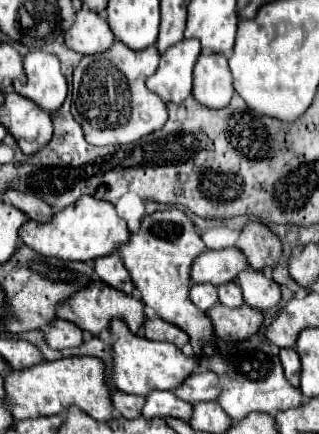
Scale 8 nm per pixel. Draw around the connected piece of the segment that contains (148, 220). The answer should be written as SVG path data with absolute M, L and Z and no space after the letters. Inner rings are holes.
M167 209L147 215L141 223L139 233L133 233L131 239L119 247L121 259L131 273L135 289L141 293L141 301L153 307L161 319L181 327L189 337L197 357L203 355L205 343L207 349L217 345L211 319L205 311L199 311L189 299L189 281L191 281L191 263L207 251L203 239L195 231L193 221L181 209Z

